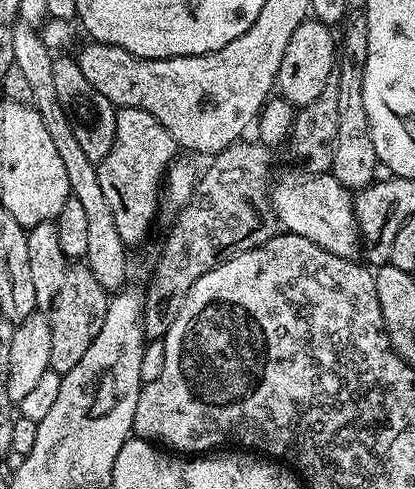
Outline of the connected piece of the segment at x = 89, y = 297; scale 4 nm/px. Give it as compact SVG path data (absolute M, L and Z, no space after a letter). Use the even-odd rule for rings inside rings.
M53 220L40 222L35 228L28 231L28 267L32 269L32 286L36 286L36 302L44 313L52 330L52 358L50 359L51 372L67 372L84 358L88 346L96 342L96 334L100 334L100 326L104 326L104 314L108 314L110 296L100 282L96 282L96 274L84 262L70 259L64 250L60 250L60 238L56 234Z

